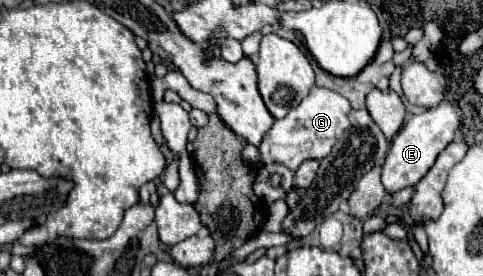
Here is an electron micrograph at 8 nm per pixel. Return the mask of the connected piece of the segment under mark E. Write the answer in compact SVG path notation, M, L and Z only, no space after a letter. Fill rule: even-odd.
M443 101L441 105L427 109L423 113L411 115L407 123L401 127L401 131L393 137L389 145L389 153L383 163L381 183L387 189L387 193L393 195L409 185L417 185L433 167L437 155L453 141L455 131L459 129L459 123L461 123L461 111L449 101Z

